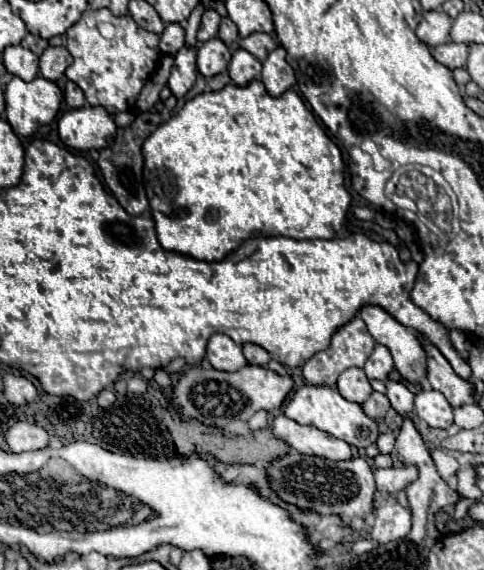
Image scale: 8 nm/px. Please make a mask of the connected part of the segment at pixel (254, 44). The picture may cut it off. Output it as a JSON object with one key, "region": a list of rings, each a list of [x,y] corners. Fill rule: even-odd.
{"region":[[[253,33],[253,35],[245,37],[245,39],[241,39],[239,45],[241,45],[241,49],[255,55],[259,61],[265,61],[267,55],[277,49],[277,41],[267,33]]]}

